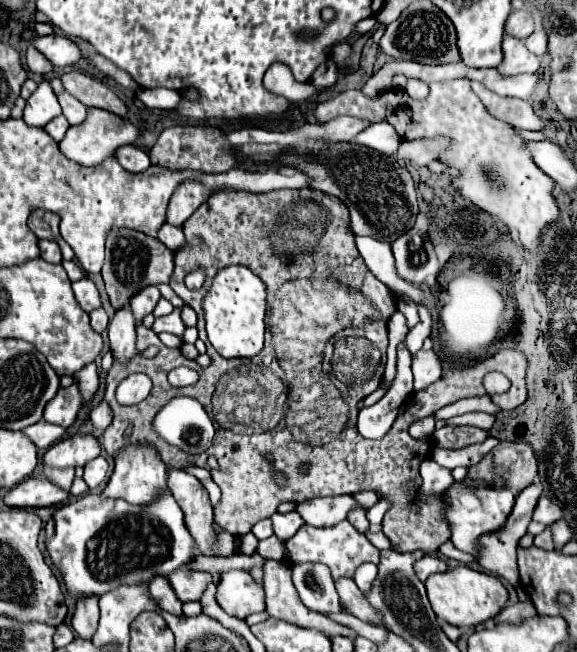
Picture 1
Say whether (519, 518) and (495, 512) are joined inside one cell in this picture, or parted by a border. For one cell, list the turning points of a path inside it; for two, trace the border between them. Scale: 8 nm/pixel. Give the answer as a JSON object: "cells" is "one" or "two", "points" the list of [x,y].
{"cells":"two","points":[[473,555],[476,553],[478,539],[483,534],[494,532],[505,525],[514,506],[516,492]]}

